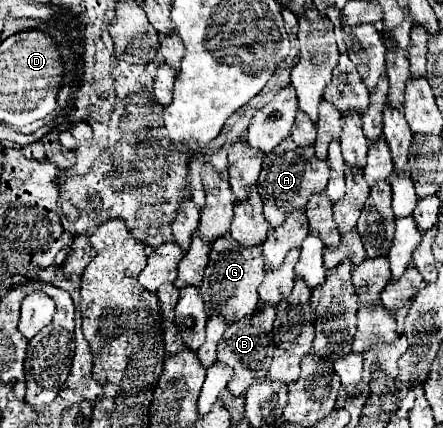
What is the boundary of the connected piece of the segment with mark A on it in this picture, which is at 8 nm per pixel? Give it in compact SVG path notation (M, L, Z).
M292 137L284 139L284 143L280 143L280 147L276 147L276 151L272 151L272 155L264 155L262 171L258 177L258 189L264 199L264 215L266 215L268 223L272 227L278 227L290 211L304 209L308 199L314 193L324 191L324 187L328 183L328 175L330 175L328 163L316 159L312 145L300 147L292 141Z

